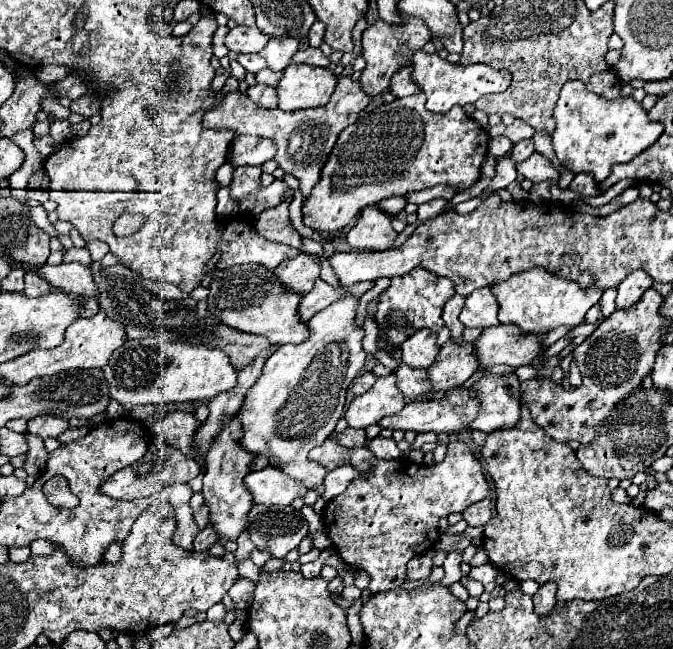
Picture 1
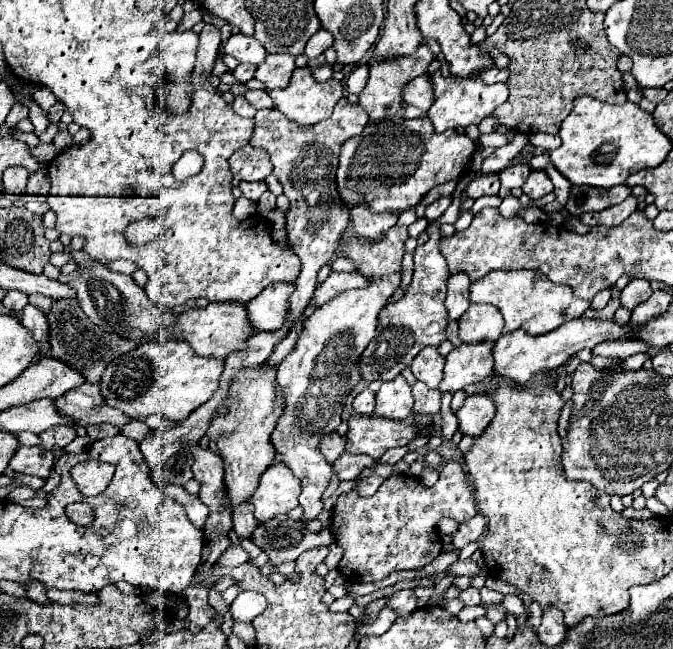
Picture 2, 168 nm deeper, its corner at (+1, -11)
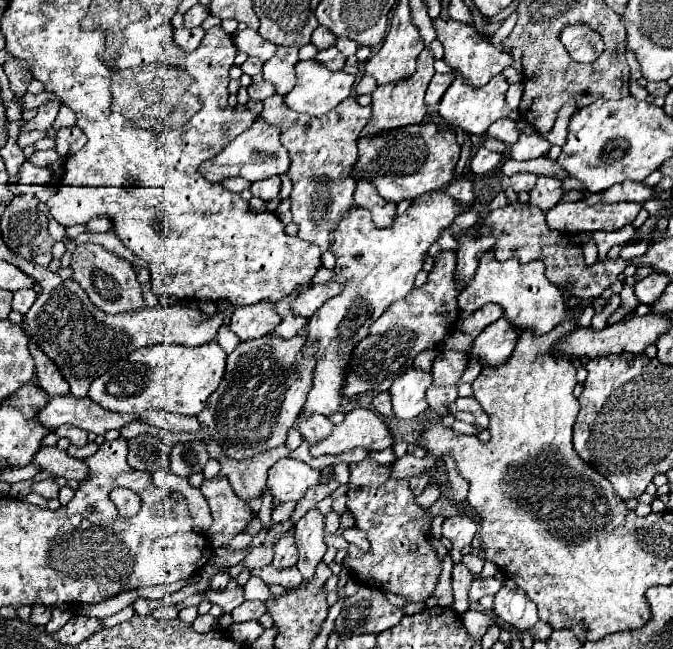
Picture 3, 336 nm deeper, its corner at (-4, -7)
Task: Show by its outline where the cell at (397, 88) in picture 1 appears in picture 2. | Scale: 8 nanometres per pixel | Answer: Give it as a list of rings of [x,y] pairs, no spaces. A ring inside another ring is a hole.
[[[428,74],[418,76],[418,80],[412,80],[410,88],[406,88],[404,102],[410,106],[416,106],[426,112],[430,108],[432,100],[434,100],[434,86],[432,86]]]

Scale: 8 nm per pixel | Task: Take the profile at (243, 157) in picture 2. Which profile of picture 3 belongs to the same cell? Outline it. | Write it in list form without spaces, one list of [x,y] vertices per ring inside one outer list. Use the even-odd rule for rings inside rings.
[[[257,120],[247,132],[237,136],[233,142],[229,142],[219,156],[213,160],[207,160],[199,166],[199,172],[209,180],[209,182],[221,182],[223,178],[231,176],[241,176],[245,180],[265,180],[269,176],[285,174],[289,168],[289,156],[283,144],[279,142],[279,128],[267,124],[265,120]]]

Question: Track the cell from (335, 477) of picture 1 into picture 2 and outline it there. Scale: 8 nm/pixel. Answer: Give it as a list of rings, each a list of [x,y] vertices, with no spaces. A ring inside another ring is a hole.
[[[404,460],[396,462],[394,466],[388,466],[388,464],[374,464],[370,468],[364,468],[362,470],[362,476],[360,476],[360,484],[356,486],[356,490],[360,492],[360,496],[372,496],[386,478],[390,478],[392,474],[404,474],[408,472],[408,464]]]

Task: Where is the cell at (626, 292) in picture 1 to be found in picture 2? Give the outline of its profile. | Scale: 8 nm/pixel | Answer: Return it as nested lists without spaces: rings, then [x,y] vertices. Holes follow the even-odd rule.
[[[630,280],[630,284],[620,294],[620,300],[622,300],[624,308],[634,310],[638,304],[648,300],[650,294],[652,294],[650,282],[646,282],[646,280]]]

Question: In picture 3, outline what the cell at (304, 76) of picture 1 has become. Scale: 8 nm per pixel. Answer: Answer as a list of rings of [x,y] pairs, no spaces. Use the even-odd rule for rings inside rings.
[[[299,60],[295,66],[297,84],[285,94],[287,108],[309,116],[323,116],[349,98],[355,76],[339,70],[331,72],[317,60]]]

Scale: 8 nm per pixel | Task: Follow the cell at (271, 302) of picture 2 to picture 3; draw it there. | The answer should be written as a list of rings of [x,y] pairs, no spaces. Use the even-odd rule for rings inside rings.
[[[263,300],[251,306],[237,306],[231,316],[229,330],[235,332],[241,338],[241,342],[245,342],[251,338],[265,336],[279,324],[281,316],[275,312],[275,302]]]

